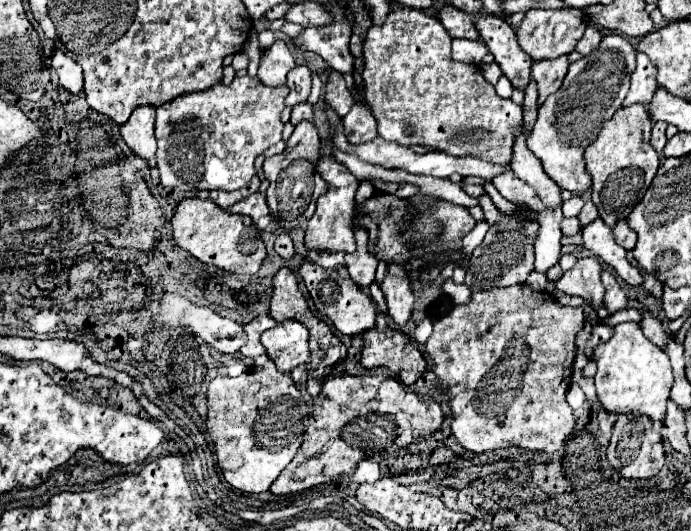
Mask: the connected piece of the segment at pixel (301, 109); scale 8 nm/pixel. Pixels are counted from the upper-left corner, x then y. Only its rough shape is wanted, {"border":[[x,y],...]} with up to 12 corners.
{"border":[[296,104],[292,108],[292,124],[314,120],[312,104]]}

